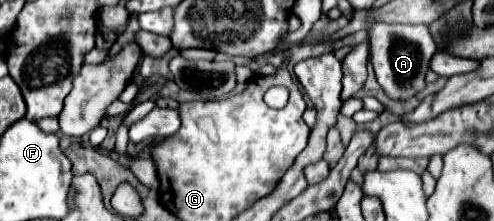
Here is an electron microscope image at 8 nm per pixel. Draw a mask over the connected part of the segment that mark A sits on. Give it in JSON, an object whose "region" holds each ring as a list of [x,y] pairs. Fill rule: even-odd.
{"region":[[[384,21],[370,23],[370,63],[374,67],[376,79],[390,99],[406,101],[416,97],[418,91],[426,87],[426,73],[430,71],[430,61],[438,51],[428,25],[396,25]]]}

